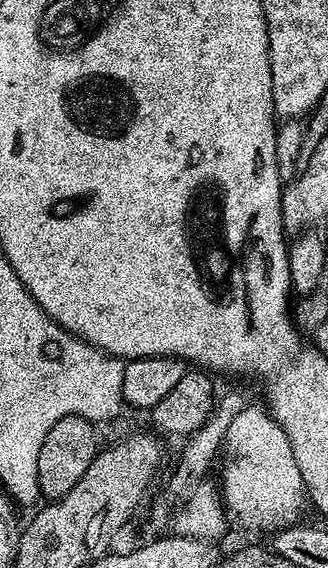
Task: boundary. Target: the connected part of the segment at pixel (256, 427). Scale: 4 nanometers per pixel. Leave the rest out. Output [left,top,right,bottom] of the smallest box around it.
[220,404,306,526]

